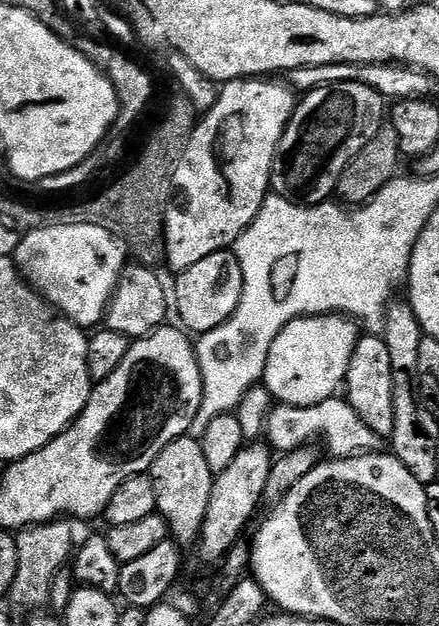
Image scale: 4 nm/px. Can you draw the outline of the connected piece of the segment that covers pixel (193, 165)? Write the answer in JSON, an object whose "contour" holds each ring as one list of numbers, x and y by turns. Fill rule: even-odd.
{"contour":[[258,77,226,83,218,91,211,110,198,119,189,144,171,173,169,197,163,211,163,239,167,249,165,266,174,272,193,268,197,260,205,260,205,256,213,256,213,252,234,247,249,224,253,224,257,212,261,212,261,204,271,190,273,156,297,105,296,91,275,81,279,80]]}

